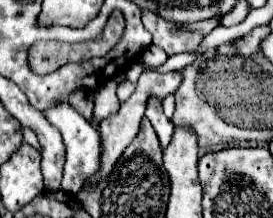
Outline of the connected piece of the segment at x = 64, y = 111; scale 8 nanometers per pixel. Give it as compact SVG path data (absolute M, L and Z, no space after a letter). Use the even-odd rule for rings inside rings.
M60 97L52 109L44 111L44 117L48 119L50 125L54 125L64 141L66 147L66 165L64 165L64 179L62 179L62 187L60 191L64 193L78 193L82 183L98 171L100 167L100 133L68 103L66 97Z

